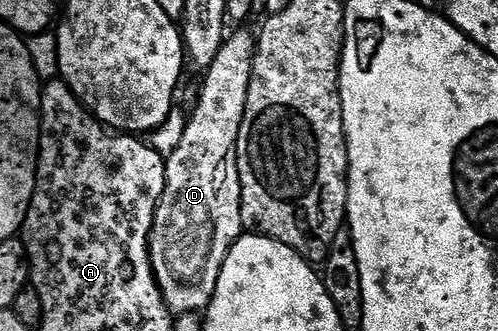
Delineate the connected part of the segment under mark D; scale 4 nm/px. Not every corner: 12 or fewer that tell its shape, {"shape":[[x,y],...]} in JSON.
{"shape":[[254,34],[224,38],[172,155],[149,253],[202,312],[240,235]]}

